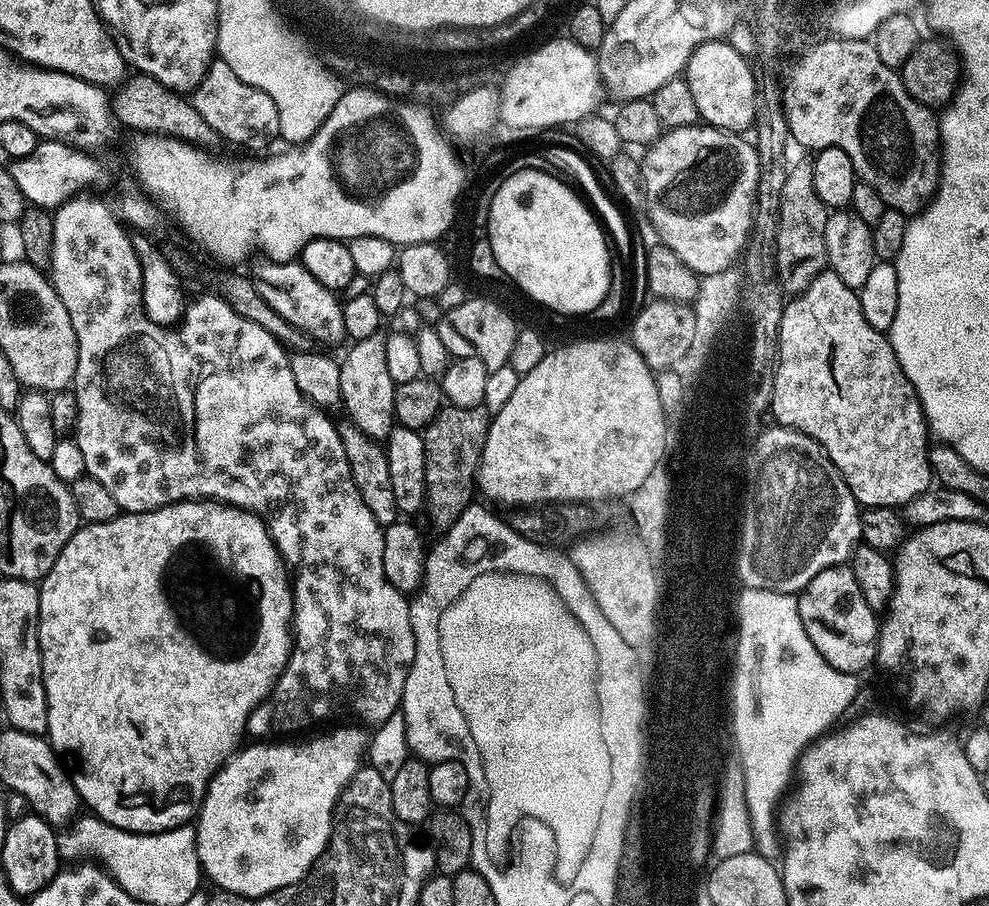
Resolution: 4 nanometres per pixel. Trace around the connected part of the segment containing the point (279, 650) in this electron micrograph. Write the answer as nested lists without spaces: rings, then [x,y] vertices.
[[[205,498],[202,500],[180,500],[176,504],[167,504],[158,510],[149,512],[126,512],[116,516],[110,522],[98,522],[97,524],[84,524],[62,546],[62,554],[58,554],[58,562],[39,581],[40,590],[40,621],[38,622],[38,642],[40,643],[40,657],[42,658],[42,678],[46,690],[46,702],[48,703],[48,730],[46,739],[52,745],[52,749],[60,757],[61,761],[70,769],[72,785],[75,786],[77,794],[85,805],[88,804],[93,813],[100,819],[110,822],[127,832],[169,832],[172,828],[180,828],[183,824],[195,821],[199,811],[200,803],[204,801],[206,790],[210,782],[215,778],[217,772],[232,759],[234,753],[241,747],[245,739],[248,719],[250,714],[261,702],[272,692],[272,688],[278,682],[278,678],[284,673],[284,667],[288,665],[288,658],[292,654],[292,642],[294,629],[292,618],[294,615],[294,584],[290,579],[289,569],[284,563],[284,557],[276,549],[276,543],[272,541],[272,535],[268,533],[268,526],[255,516],[254,513],[244,508],[235,508],[233,504],[222,504],[219,500]]]

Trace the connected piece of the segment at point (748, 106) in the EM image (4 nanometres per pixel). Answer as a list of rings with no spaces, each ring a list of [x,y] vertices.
[[[721,38],[697,46],[683,68],[682,78],[690,88],[694,106],[698,108],[700,120],[705,125],[744,134],[753,127],[755,118],[755,80],[752,77],[751,64],[745,59],[743,51],[726,41],[727,39]]]

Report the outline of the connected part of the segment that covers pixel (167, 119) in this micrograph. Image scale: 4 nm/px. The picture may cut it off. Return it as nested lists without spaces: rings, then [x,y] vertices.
[[[132,74],[132,77],[125,79],[110,96],[110,107],[117,121],[120,120],[130,128],[138,128],[144,134],[161,134],[163,136],[174,136],[178,140],[185,143],[195,144],[197,146],[212,146],[217,143],[218,137],[216,131],[206,122],[206,118],[202,118],[202,114],[198,114],[198,110],[192,105],[191,99],[187,95],[175,92],[172,88],[168,88],[162,82],[158,82],[153,76],[143,74]]]

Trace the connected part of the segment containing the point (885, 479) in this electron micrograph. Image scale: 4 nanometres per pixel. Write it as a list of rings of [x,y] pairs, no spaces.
[[[825,270],[817,274],[803,292],[793,295],[784,306],[780,324],[780,349],[778,363],[774,368],[773,394],[770,403],[770,415],[776,420],[775,423],[782,428],[792,428],[795,432],[806,434],[820,443],[824,453],[834,462],[834,466],[840,472],[841,478],[850,486],[857,504],[864,508],[888,507],[899,509],[908,504],[918,494],[922,494],[933,487],[934,477],[932,467],[928,461],[930,447],[930,433],[928,423],[924,421],[924,411],[920,408],[920,400],[916,397],[914,386],[906,378],[902,366],[892,349],[891,339],[885,333],[874,330],[870,322],[862,314],[862,306],[857,289],[846,286],[837,272]]]

